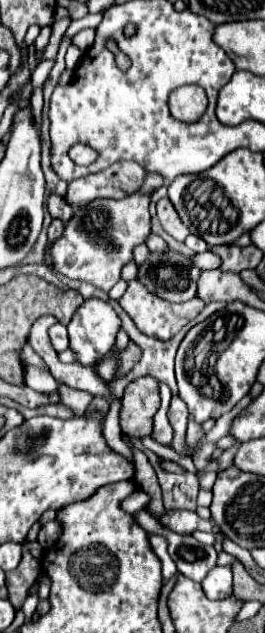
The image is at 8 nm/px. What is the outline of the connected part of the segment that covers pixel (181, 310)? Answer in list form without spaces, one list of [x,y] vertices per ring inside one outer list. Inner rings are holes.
[[[130,280],[128,282],[128,290],[124,292],[124,296],[120,298],[120,306],[130,314],[130,318],[136,322],[136,326],[148,334],[148,336],[154,336],[158,340],[170,340],[174,334],[178,334],[182,330],[182,326],[186,326],[192,318],[196,318],[200,314],[200,310],[204,308],[204,302],[198,300],[198,298],[192,298],[188,302],[168,302],[168,300],[162,300],[158,298],[156,294],[148,292],[146,286],[138,280]]]

